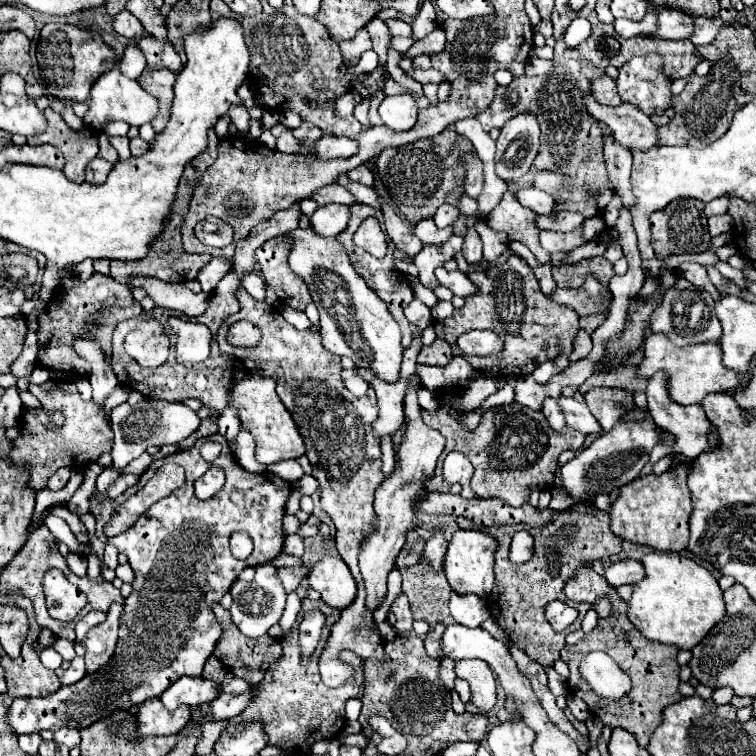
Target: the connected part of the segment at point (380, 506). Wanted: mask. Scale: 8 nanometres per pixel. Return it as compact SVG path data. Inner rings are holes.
M412 376L412 380L408 380L408 392L404 396L404 418L406 418L404 420L404 440L400 442L400 448L394 454L394 458L396 458L394 470L376 488L376 498L374 498L376 526L368 536L364 536L364 544L362 544L360 556L358 556L358 566L360 566L360 574L364 580L364 588L366 588L366 610L370 614L374 614L374 610L382 604L382 600L388 592L386 590L388 574L394 570L394 562L406 544L406 534L410 530L418 528L422 522L416 516L416 506L412 504L412 500L416 500L416 496L424 496L424 492L428 492L426 480L434 476L438 456L442 454L444 442L446 442L438 430L428 428L424 424L424 420L420 420L422 408L416 398L416 392L420 388L422 388L420 378Z

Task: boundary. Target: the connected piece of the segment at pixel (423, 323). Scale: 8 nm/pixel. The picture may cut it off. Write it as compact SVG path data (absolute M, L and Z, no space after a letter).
M414 298L406 308L404 308L404 316L408 318L408 322L414 322L420 330L426 328L428 324L432 324L432 314L430 314L430 308L420 302L418 298Z

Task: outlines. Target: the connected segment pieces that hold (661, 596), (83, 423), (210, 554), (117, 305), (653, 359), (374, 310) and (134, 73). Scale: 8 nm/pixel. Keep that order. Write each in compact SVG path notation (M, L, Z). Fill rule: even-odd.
M646 554L642 558L646 576L634 584L628 616L632 624L650 640L692 650L724 618L724 598L718 580L710 570L678 554Z
M48 380L40 386L30 386L30 392L42 402L42 410L24 412L22 418L22 436L14 440L12 462L18 466L30 466L30 488L42 490L48 478L62 466L68 468L84 468L86 464L70 464L70 460L90 462L98 460L104 452L112 450L112 430L106 412L100 412L92 402L84 402L74 382L64 380ZM46 410L60 410L66 416L66 424L56 428L50 424Z
M212 434L208 438L200 438L190 450L180 450L174 456L168 456L168 460L172 460L174 464L182 466L186 470L186 482L184 486L180 486L180 490L174 490L170 496L158 500L156 504L152 504L126 532L122 532L116 538L106 538L102 534L104 524L113 516L115 508L118 504L126 501L126 498L134 496L140 488L144 488L144 484L154 476L156 468L160 468L160 464L150 464L150 468L140 476L140 480L128 488L124 494L120 494L116 500L106 498L106 502L96 500L96 490L90 496L90 514L96 516L96 536L102 538L104 544L114 544L118 548L118 552L124 552L128 556L128 562L136 574L134 582L132 582L132 594L126 598L124 602L124 610L120 616L120 640L116 644L116 652L112 656L112 660L108 662L108 666L100 668L94 674L84 676L80 682L70 684L70 686L60 686L56 692L48 694L48 696L40 696L40 698L16 698L12 702L12 708L8 712L8 720L10 726L14 728L16 734L30 734L30 732L40 732L40 730L60 730L60 728L86 728L88 724L94 724L96 720L108 718L112 716L112 712L116 712L116 708L132 708L142 704L144 700L152 700L158 698L170 684L174 684L178 678L182 676L200 676L204 670L206 660L212 656L220 636L222 636L222 628L214 618L212 612L212 604L220 602L220 598L230 590L230 586L234 584L234 580L238 578L238 574L246 568L246 566L258 566L258 564L266 564L270 560L274 560L284 546L284 530L282 530L282 518L284 518L284 504L288 500L290 494L290 484L282 478L278 478L276 474L270 472L262 472L262 474L252 474L248 470L244 470L232 450L228 448L228 442L222 434ZM202 442L220 442L222 444L222 454L212 462L204 462L200 456L200 446ZM208 468L222 468L226 474L226 484L208 500L200 500L194 494L194 482L206 474ZM236 530L246 530L252 540L254 540L254 552L250 554L248 560L236 560L230 554L230 534ZM172 628L182 628L180 632L172 632Z
M94 272L86 282L78 276L64 278L56 288L48 308L40 314L40 332L38 332L38 362L62 372L76 372L80 376L90 374L90 364L82 360L74 348L72 340L86 332L94 324L94 308L106 310L104 314L112 314L116 322L136 318L142 312L142 306L132 298L132 292L126 284L116 282L114 278L102 276Z
M648 334L644 338L644 358L638 364L638 376L648 380L652 378L658 370L668 374L668 394L676 404L700 404L706 394L712 392L728 392L740 384L738 376L724 368L722 364L722 354L720 354L720 344L716 342L706 342L706 344L692 344L678 348L674 346L666 336L662 334Z
M310 228L292 230L290 268L304 278L312 300L320 312L322 346L336 354L348 356L358 368L370 368L380 380L394 384L400 380L400 362L404 346L400 344L400 326L388 312L386 304L352 268L346 250L336 238L320 238Z
M127 46L120 65L121 73L123 75L130 75L130 78L136 79L141 75L146 65L144 54L138 46Z

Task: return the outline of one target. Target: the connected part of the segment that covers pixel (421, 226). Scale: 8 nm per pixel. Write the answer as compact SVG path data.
M428 218L428 220L420 220L416 226L414 226L414 234L424 242L424 244L442 244L446 242L450 236L452 236L452 226L448 228L436 228L434 220Z

